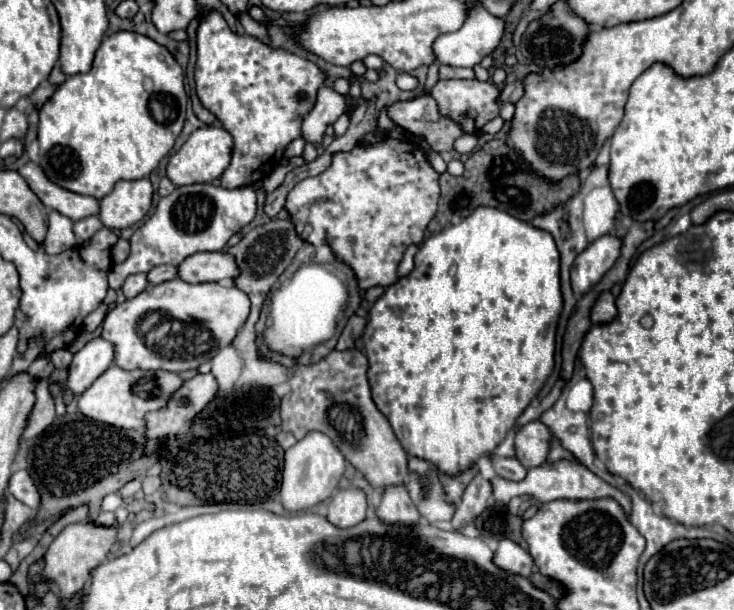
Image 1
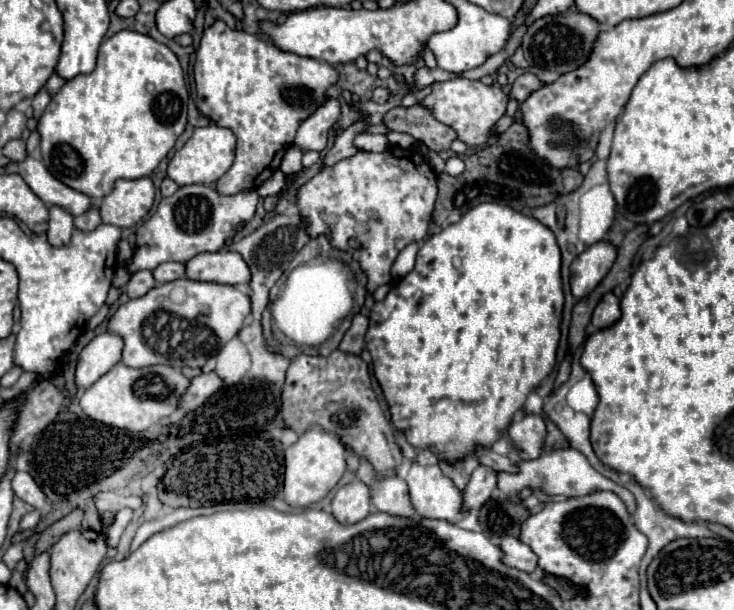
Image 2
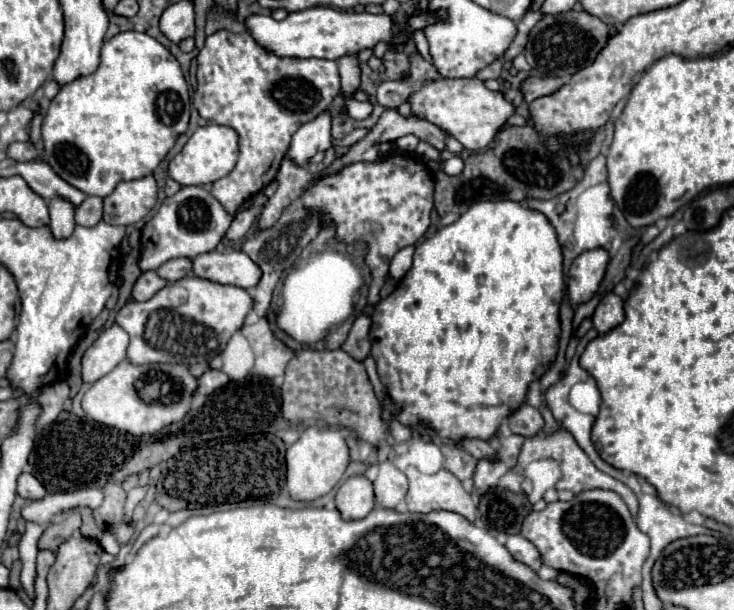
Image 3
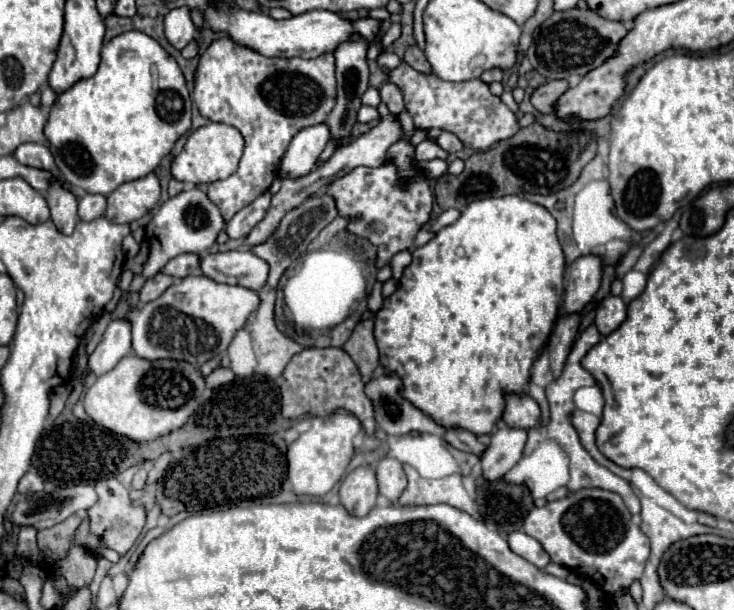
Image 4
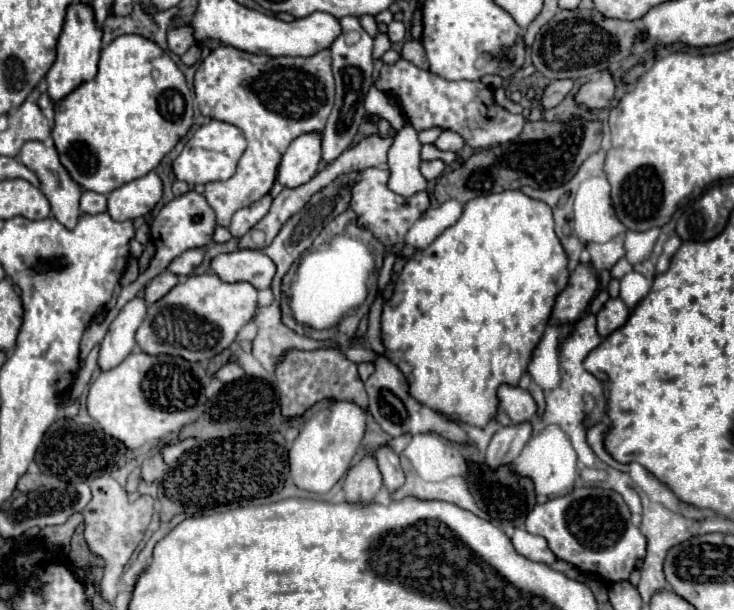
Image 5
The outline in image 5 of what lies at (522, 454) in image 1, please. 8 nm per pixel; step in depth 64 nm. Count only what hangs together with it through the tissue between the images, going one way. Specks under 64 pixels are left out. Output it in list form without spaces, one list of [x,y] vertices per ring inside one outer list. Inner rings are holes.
[[[504,384],[498,388],[498,398],[500,398],[500,406],[496,420],[500,424],[522,424],[524,420],[532,420],[536,416],[538,408],[534,398],[522,388]]]

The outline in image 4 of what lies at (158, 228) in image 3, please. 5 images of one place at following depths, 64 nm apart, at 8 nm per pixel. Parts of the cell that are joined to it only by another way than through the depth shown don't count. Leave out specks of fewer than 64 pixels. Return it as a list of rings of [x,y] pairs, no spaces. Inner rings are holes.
[[[188,188],[182,190],[178,196],[168,198],[158,214],[152,218],[152,222],[146,226],[146,240],[150,246],[150,254],[148,260],[144,262],[144,272],[142,276],[136,276],[130,284],[130,292],[136,292],[142,282],[154,274],[158,274],[164,264],[180,254],[204,254],[208,252],[214,244],[218,234],[226,228],[226,220],[220,212],[220,208],[216,208],[216,204],[212,204],[212,200],[208,198],[206,192],[202,192],[200,188]]]

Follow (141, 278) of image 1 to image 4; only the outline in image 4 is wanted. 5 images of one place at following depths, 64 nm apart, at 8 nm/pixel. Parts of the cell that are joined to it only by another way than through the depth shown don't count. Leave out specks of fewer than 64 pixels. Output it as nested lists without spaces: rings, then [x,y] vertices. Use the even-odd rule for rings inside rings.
[[[158,272],[158,274],[152,276],[152,278],[148,278],[148,280],[144,282],[144,286],[140,288],[140,292],[138,292],[140,304],[146,304],[146,302],[156,300],[172,282],[174,282],[174,278],[162,274],[162,272]]]

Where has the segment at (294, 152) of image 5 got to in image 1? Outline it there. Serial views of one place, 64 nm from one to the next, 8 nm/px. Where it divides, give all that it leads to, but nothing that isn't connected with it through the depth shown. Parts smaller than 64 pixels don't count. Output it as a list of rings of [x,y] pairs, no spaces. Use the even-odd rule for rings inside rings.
[[[322,86],[312,112],[304,116],[304,122],[302,122],[304,140],[312,144],[320,144],[326,126],[334,124],[336,118],[344,112],[344,108],[346,108],[346,96],[336,92],[334,88]]]

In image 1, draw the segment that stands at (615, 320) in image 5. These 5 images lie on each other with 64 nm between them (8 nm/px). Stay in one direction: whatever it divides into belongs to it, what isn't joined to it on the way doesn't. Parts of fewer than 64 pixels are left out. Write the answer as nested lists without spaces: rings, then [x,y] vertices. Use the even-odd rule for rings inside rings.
[[[602,292],[592,310],[590,310],[590,318],[592,324],[600,324],[600,322],[610,322],[616,316],[616,306],[614,306],[614,296],[610,292]]]

